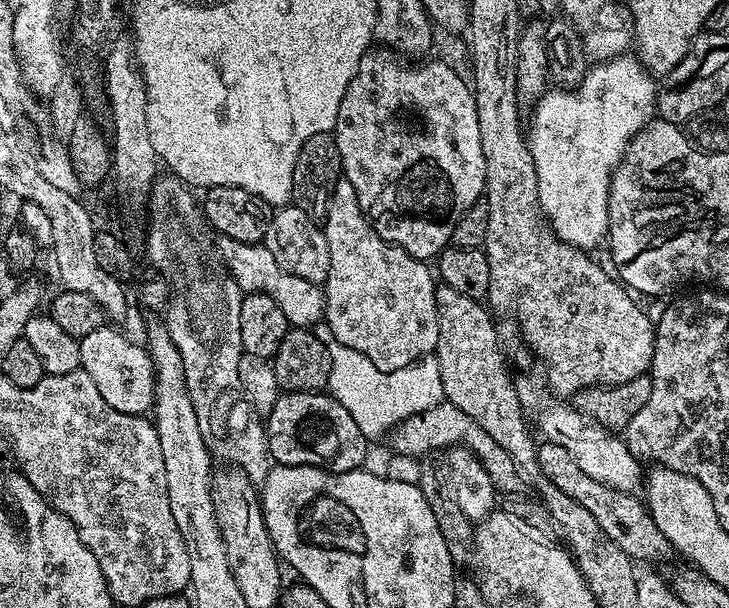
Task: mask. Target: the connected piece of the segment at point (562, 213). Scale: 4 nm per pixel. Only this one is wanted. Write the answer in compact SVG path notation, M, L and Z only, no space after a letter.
M623 54L612 60L593 63L574 90L551 91L545 91L535 101L531 109L532 121L526 124L528 150L538 178L540 211L548 227L562 242L581 250L592 250L590 248L596 248L599 244L601 247L605 243L608 234L608 191L612 175L628 143L653 119L658 84L653 73L635 55Z

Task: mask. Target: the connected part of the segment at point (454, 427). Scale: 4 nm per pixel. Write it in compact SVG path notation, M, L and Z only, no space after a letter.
M442 402L438 406L430 406L430 410L422 410L410 418L406 418L402 423L397 424L390 433L392 448L400 456L424 456L427 452L439 453L441 450L455 448L457 446L468 448L486 466L486 474L490 474L490 482L495 486L497 493L516 494L519 488L522 488L520 471L518 466L514 466L514 458L470 418L470 414L458 410L458 406Z

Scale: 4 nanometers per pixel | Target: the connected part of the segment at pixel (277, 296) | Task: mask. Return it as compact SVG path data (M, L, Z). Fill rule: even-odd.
M221 239L218 244L220 256L224 260L228 273L236 279L241 292L261 292L278 305L278 310L286 314L289 325L293 328L311 329L312 324L320 324L324 318L324 289L321 285L306 282L306 278L298 278L298 274L290 274L274 262L274 254L263 242L243 244L237 240Z

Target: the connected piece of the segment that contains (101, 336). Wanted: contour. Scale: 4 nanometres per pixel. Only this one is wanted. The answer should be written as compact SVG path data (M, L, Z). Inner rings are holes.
M105 326L79 337L82 350L80 367L90 374L90 382L98 386L98 394L102 394L102 398L106 398L114 410L135 416L151 413L156 398L156 367L152 364L152 355L143 343L135 344L127 340L116 328L119 327Z

